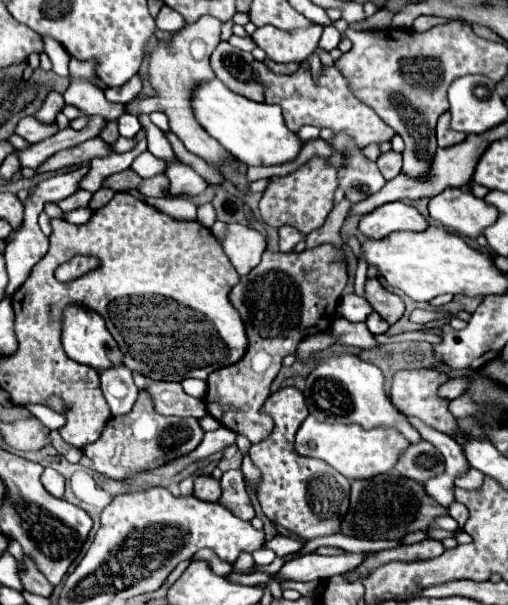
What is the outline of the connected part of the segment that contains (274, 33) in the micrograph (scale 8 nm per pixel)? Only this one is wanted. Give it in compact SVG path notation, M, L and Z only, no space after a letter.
M263 25L253 33L253 41L261 47L269 59L277 63L305 61L319 43L325 25L309 25L309 29L293 29L283 31L271 25Z

